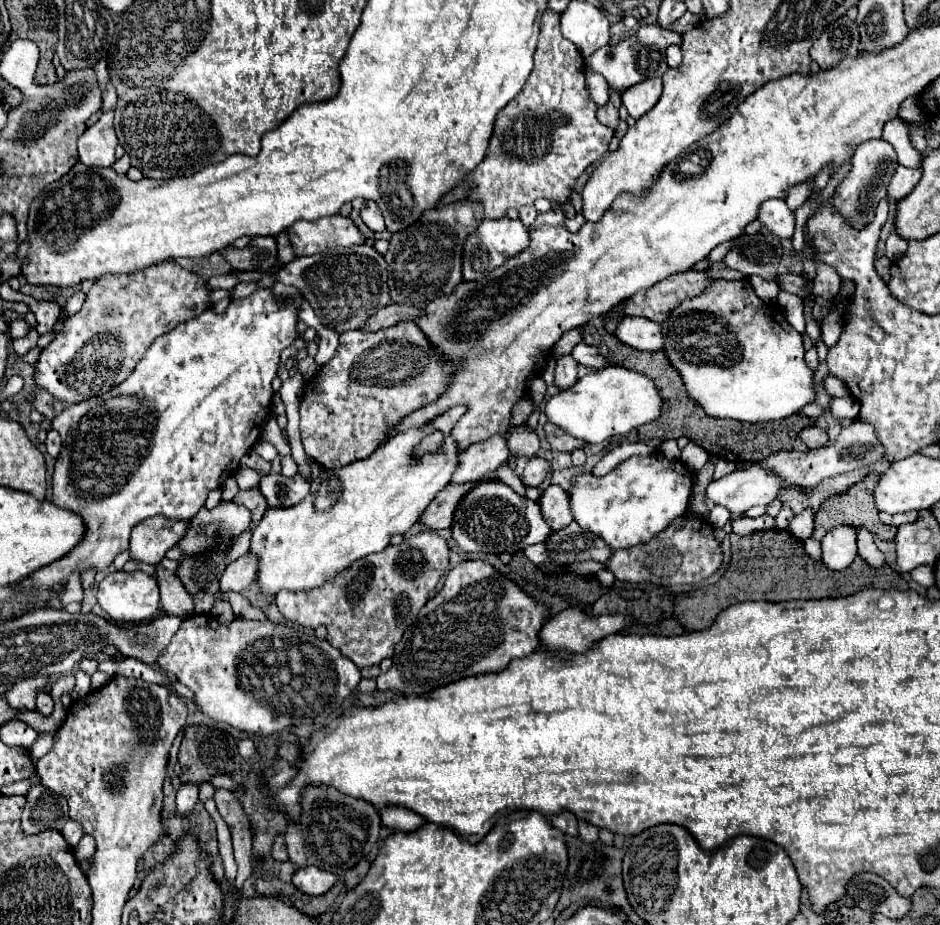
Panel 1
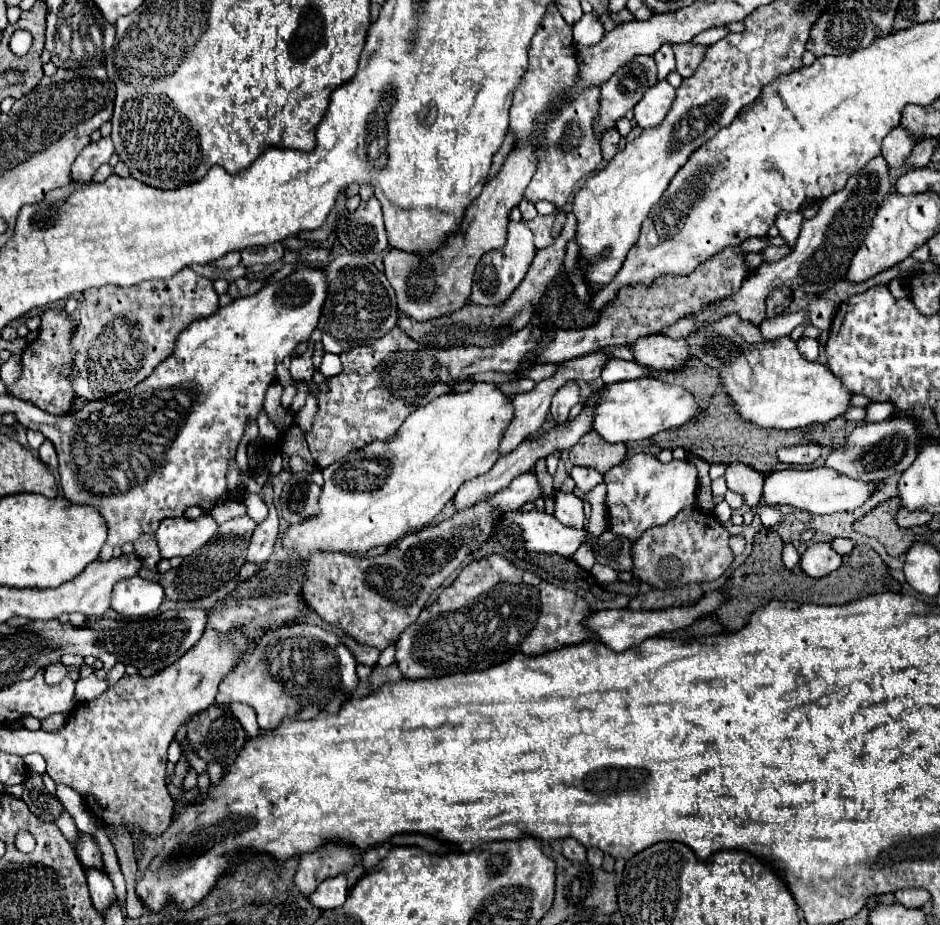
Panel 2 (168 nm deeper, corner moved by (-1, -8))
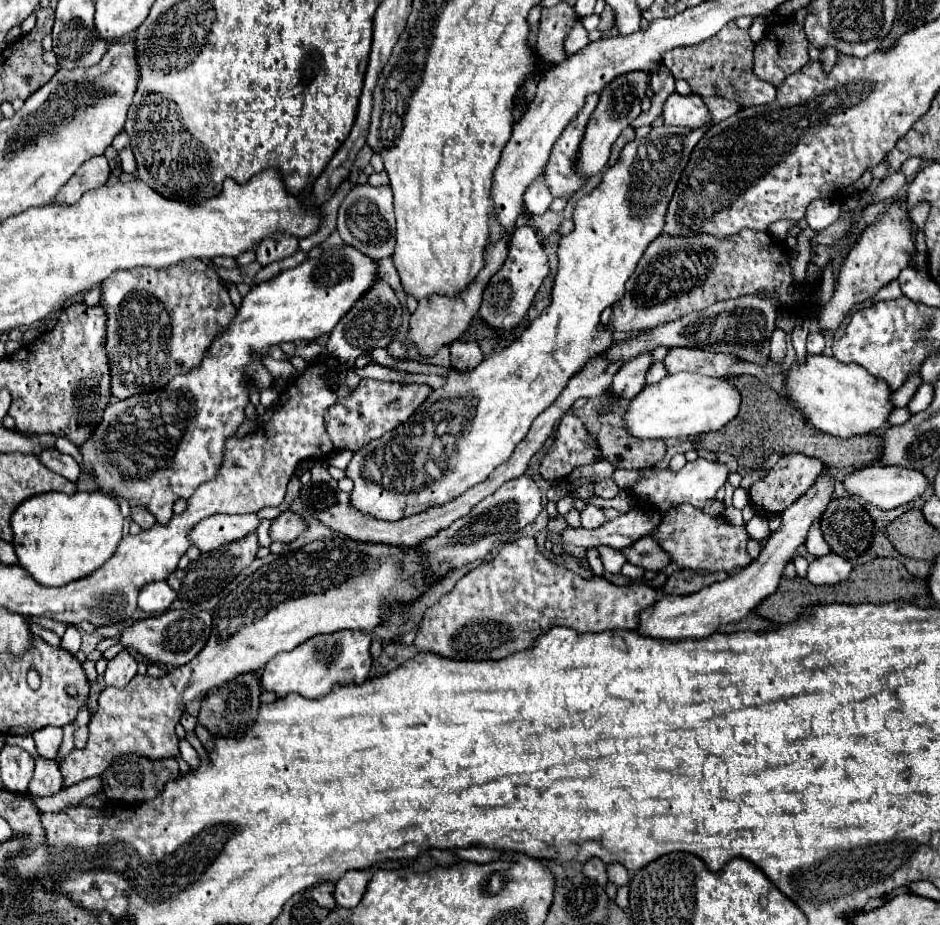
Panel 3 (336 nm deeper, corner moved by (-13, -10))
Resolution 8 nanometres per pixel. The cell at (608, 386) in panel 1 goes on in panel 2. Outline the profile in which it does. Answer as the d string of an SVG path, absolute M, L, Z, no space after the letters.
M646 376L630 382L616 382L602 390L594 414L594 430L606 442L636 442L650 438L662 430L680 428L698 416L698 400L682 386L666 384L658 378Z

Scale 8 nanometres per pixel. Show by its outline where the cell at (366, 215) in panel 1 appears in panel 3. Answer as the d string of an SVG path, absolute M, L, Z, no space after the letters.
M362 184L362 186L352 188L338 208L336 230L340 238L344 240L344 244L356 248L358 252L376 260L390 258L394 252L394 242L396 242L396 218L394 218L390 186L372 188L368 184Z

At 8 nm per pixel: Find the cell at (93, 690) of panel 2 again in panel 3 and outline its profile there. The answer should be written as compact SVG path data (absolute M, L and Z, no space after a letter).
M122 650L108 662L102 680L106 686L124 688L134 676L136 676L136 658L128 650Z

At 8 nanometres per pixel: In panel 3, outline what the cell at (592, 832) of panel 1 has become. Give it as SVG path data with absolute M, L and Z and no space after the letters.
M618 862L608 864L608 866L606 866L606 872L608 872L608 880L610 880L610 882L614 882L616 886L628 884L628 880L630 880L628 870L626 870L622 864L618 864Z

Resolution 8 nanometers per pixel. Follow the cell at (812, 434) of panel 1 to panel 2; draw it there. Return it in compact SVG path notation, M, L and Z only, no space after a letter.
M798 444L778 450L778 460L784 464L814 464L820 458L818 444Z

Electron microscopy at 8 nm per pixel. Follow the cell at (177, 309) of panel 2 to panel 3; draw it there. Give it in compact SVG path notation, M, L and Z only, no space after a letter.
M202 260L182 262L182 266L174 266L174 270L134 270L134 276L136 286L132 290L128 290L128 272L118 272L100 286L100 306L108 316L106 358L110 366L110 392L118 400L166 386L176 374L184 374L184 370L198 366L206 346L214 340L214 334L222 332L236 314L226 286L220 278L216 280L218 274Z

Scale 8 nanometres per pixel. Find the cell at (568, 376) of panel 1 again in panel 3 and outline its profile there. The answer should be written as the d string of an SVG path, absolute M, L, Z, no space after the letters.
M568 412L558 426L556 442L548 450L546 458L542 460L540 474L544 478L562 480L570 474L576 466L592 464L598 460L598 446L592 442L590 432L584 428L582 420Z

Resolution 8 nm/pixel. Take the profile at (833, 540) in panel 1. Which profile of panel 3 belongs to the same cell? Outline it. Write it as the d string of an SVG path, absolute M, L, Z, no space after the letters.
M826 554L810 562L808 566L808 580L812 584L838 584L846 580L852 572L852 564L838 556L838 554Z

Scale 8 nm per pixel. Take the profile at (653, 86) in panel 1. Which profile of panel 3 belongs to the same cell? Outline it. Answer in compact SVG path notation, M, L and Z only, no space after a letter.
M670 94L664 108L662 118L666 126L686 126L686 128L698 128L710 120L710 112L702 104L702 100L696 94Z

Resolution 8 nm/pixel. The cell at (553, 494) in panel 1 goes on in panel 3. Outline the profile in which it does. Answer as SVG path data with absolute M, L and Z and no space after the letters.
M586 506L582 512L580 512L580 526L582 528L598 528L602 526L606 520L604 520L604 514L600 508L596 506Z

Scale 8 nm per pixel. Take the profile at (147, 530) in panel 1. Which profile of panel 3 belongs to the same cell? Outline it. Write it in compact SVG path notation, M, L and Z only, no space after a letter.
M216 514L198 522L188 532L188 538L192 546L196 546L200 552L210 552L220 548L226 542L244 538L246 534L254 532L258 524L260 524L260 518L256 514L242 514L242 516Z

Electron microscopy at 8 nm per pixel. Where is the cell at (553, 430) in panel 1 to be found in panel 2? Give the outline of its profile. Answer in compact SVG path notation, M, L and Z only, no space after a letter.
M588 432L570 450L570 462L574 466L594 468L600 474L606 474L610 468L622 464L626 450L626 444L606 444L606 440L596 436L596 432Z

